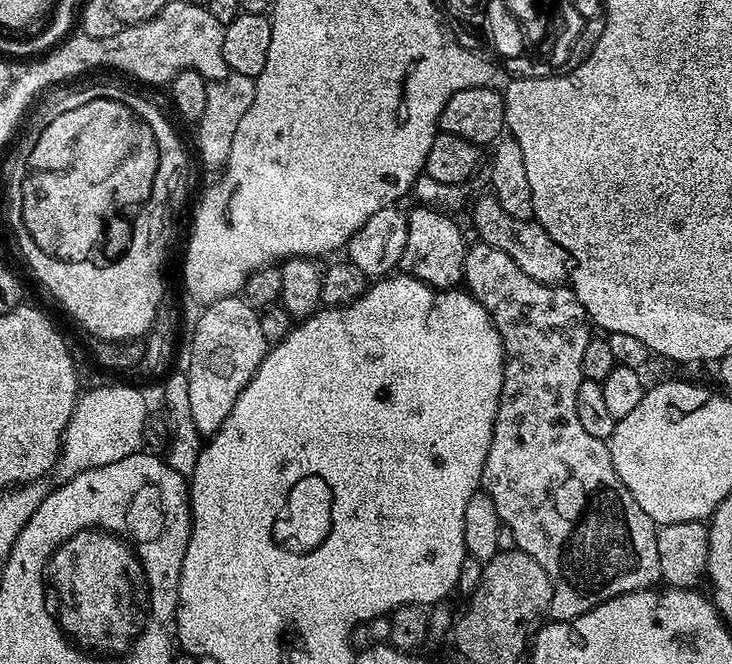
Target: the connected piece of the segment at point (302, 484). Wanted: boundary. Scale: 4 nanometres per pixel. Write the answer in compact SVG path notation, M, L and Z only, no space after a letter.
M304 472L300 480L292 480L292 484L288 484L288 492L284 492L284 500L280 500L276 516L272 516L268 540L272 540L272 548L276 548L276 552L288 552L288 556L312 556L312 552L320 552L320 548L332 540L332 528L336 528L336 488L328 484L328 476L320 476L320 472Z

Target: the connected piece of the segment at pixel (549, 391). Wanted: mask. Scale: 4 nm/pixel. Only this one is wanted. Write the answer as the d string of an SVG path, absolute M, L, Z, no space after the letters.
M483 242L469 247L464 254L464 279L463 287L473 298L483 306L490 314L494 326L504 343L504 381L502 382L502 394L498 402L498 410L494 418L494 430L490 438L490 450L486 454L484 469L480 475L482 491L494 502L494 510L498 510L498 518L501 525L512 535L512 540L519 551L530 554L552 583L552 601L548 607L548 616L552 620L573 620L582 614L586 614L591 608L597 608L602 602L610 598L618 598L622 594L642 592L651 589L661 583L660 567L658 566L658 531L657 524L652 521L650 514L634 502L634 494L622 486L622 478L614 470L614 462L610 458L610 450L605 441L594 438L594 434L586 434L582 421L578 419L578 386L584 381L582 372L582 356L590 339L590 321L582 302L573 294L571 287L564 284L543 284L534 282L530 274L521 271L518 262L502 250Z

